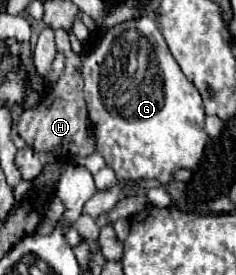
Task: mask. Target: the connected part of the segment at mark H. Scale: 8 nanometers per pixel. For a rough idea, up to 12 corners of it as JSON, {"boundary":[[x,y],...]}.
{"boundary":[[55,31],[65,73],[19,117],[35,151],[91,155],[81,59]]}

